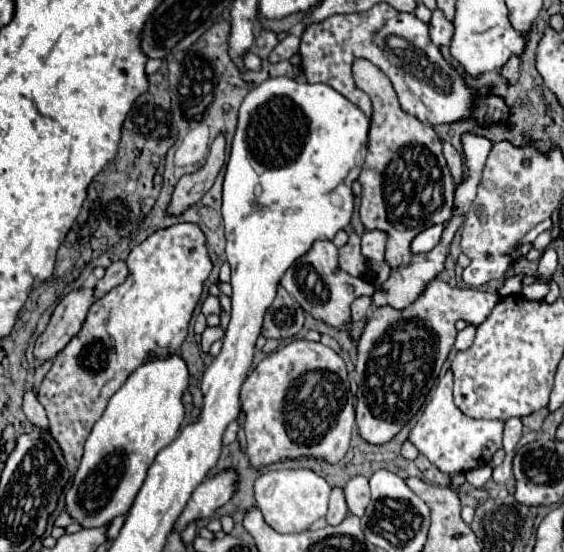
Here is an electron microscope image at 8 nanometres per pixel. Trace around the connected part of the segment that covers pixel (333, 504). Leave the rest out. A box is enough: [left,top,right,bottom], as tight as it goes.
[327,486,347,524]

